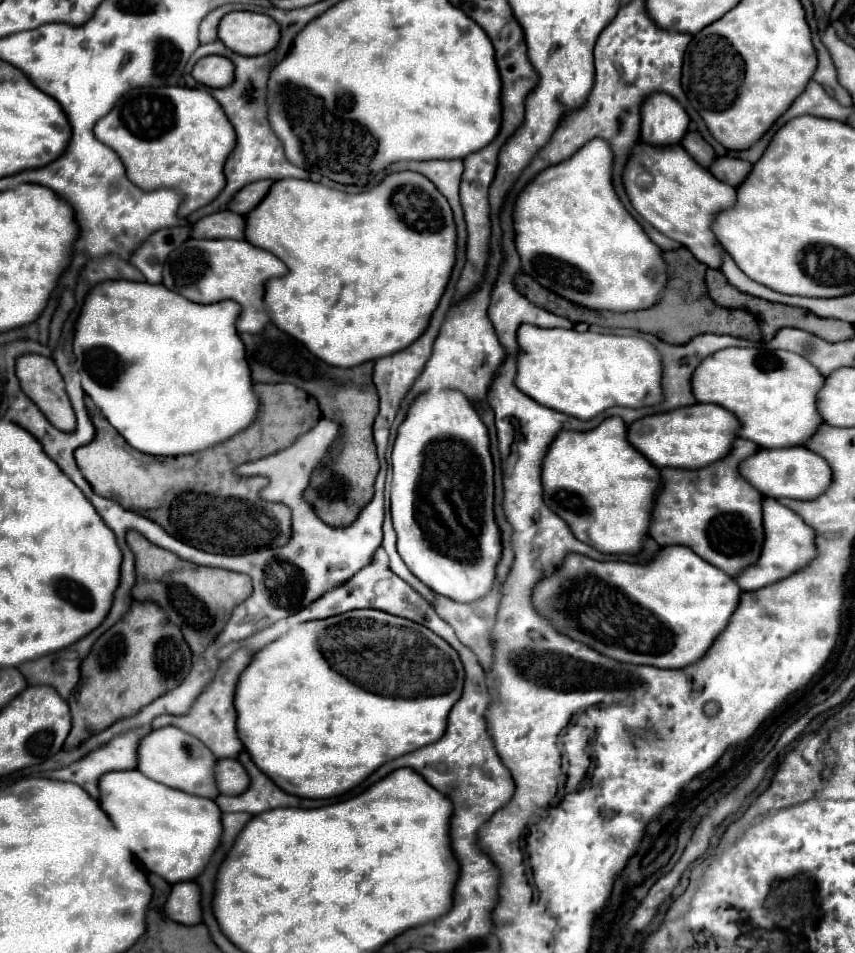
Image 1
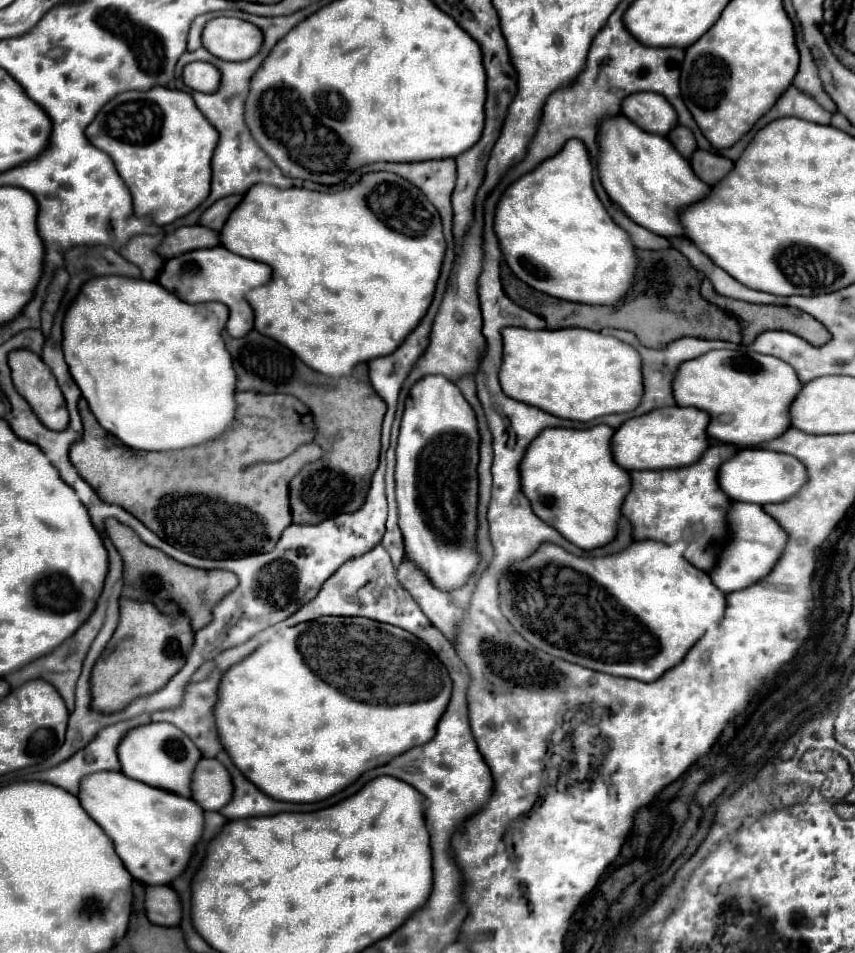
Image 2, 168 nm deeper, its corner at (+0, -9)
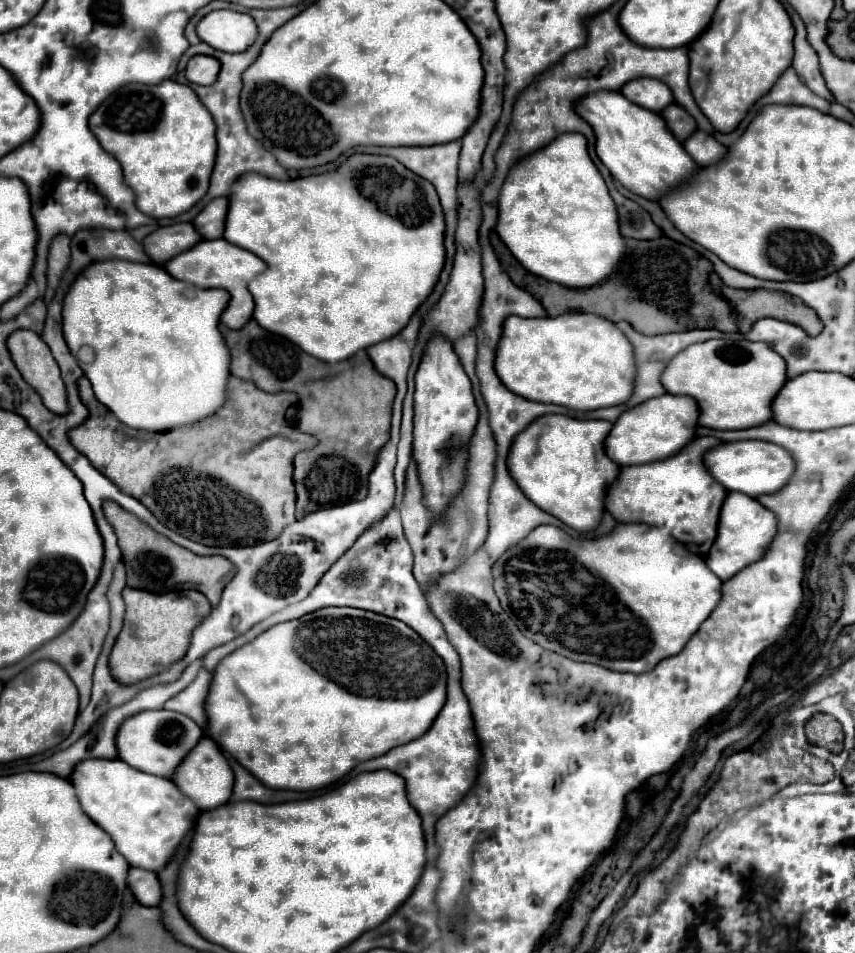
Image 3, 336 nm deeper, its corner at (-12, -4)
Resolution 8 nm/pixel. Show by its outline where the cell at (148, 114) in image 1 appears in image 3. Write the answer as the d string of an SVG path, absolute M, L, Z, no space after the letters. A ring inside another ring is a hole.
M163 80L159 86L127 84L113 92L89 118L89 128L101 146L113 154L125 174L127 186L135 190L137 208L153 218L175 218L193 208L209 188L209 174L213 172L213 158L217 154L217 138L209 110L197 102L193 88L175 80Z

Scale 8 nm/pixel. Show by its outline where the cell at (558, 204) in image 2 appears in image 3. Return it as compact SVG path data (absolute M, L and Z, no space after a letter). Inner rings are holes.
M561 134L549 146L519 160L519 164L509 170L499 194L497 234L525 270L549 282L567 288L591 288L613 274L617 262L621 262L621 254L625 254L625 238L619 230L619 214L613 198L589 158L583 134Z

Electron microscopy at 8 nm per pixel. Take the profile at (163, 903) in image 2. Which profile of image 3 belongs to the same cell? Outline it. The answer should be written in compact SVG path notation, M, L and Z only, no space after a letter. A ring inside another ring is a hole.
M131 868L127 884L143 906L159 906L161 904L163 890L153 872L141 870L141 868Z

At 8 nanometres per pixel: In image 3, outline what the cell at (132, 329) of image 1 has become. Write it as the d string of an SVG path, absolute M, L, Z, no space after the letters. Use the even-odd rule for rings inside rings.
M95 262L93 266L87 266L81 276L71 284L69 294L63 302L63 334L65 342L71 350L71 354L77 358L81 370L93 384L93 392L101 404L105 404L123 424L135 430L147 430L147 432L167 432L181 426L191 426L193 422L201 422L201 418L209 418L209 414L215 414L221 406L227 402L227 382L229 382L229 366L231 366L231 354L229 348L219 332L219 320L221 310L229 304L229 292L227 290L201 290L187 282L171 278L161 266L157 264L133 264L133 262ZM85 348L93 350L93 360L87 360Z

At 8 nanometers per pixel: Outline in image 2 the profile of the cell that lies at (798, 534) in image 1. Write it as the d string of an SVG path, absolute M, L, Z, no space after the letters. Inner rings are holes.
M733 501L727 513L727 521L729 521L727 525L731 527L731 537L727 547L721 551L717 559L717 567L709 571L709 577L713 579L713 585L717 585L717 589L731 593L749 587L751 583L765 577L773 569L773 563L777 563L787 543L787 533L779 527L779 523L771 515L763 511L763 507L757 507L753 503Z

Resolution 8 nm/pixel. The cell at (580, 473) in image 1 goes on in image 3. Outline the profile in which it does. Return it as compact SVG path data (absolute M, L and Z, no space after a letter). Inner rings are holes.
M547 414L529 424L513 440L507 466L531 502L559 518L579 534L593 532L605 512L607 488L617 480L621 468L605 454L605 438L613 424L607 420L573 420Z

